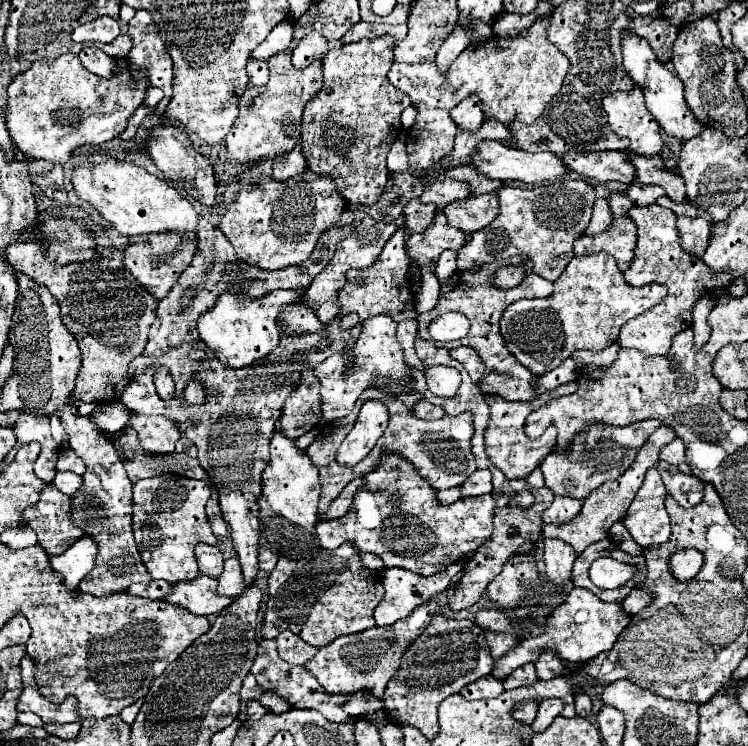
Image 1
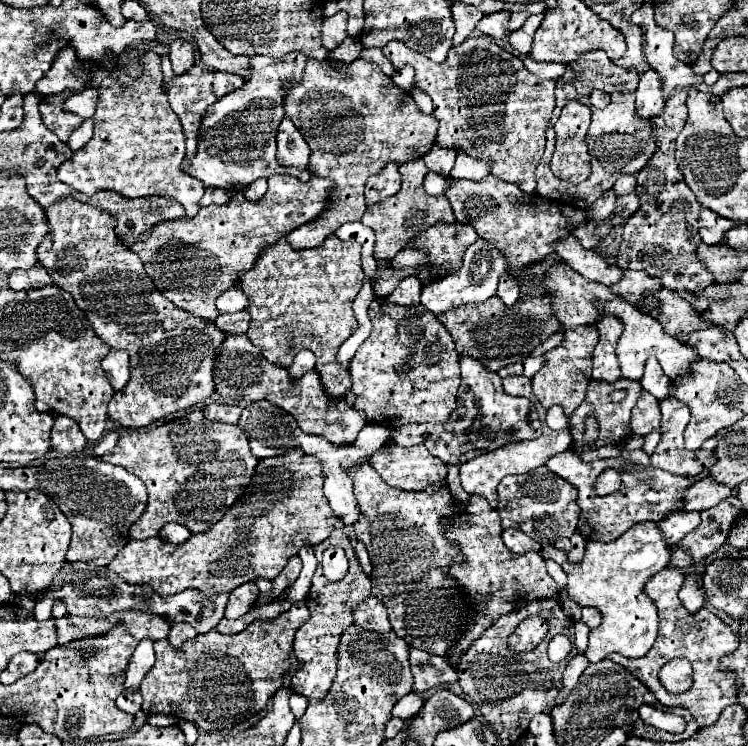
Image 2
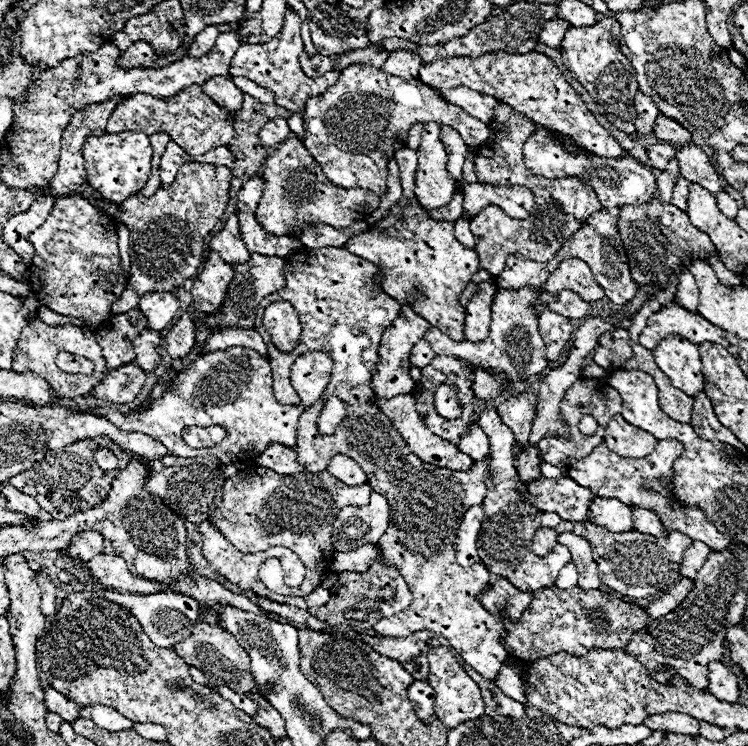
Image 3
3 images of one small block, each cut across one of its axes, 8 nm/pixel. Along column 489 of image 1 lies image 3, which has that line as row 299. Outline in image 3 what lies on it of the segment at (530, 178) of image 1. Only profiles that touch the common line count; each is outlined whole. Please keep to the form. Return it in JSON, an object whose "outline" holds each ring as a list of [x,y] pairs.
{"outline":[[[150,292],[142,296],[138,308],[148,322],[148,328],[160,332],[168,328],[180,306],[178,306],[178,298],[172,292]]]}

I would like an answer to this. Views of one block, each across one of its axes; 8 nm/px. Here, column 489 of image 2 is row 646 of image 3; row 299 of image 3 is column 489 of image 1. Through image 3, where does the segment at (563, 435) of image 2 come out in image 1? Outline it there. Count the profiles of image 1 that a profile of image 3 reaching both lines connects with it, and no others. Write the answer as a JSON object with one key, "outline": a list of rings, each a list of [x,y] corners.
{"outline":[[[492,262],[490,266],[482,266],[482,270],[478,274],[466,274],[466,272],[456,272],[454,276],[450,276],[444,286],[440,288],[440,298],[438,298],[438,304],[426,312],[426,314],[420,314],[418,316],[418,328],[420,328],[420,338],[424,340],[430,340],[430,334],[428,334],[428,324],[438,318],[440,314],[444,312],[452,312],[452,310],[458,310],[462,314],[468,316],[470,320],[470,332],[466,338],[462,340],[456,340],[456,342],[448,342],[444,344],[444,348],[452,350],[458,346],[472,346],[480,358],[484,360],[486,364],[486,370],[484,370],[484,378],[482,378],[482,390],[484,394],[498,394],[502,396],[504,400],[510,400],[510,402],[532,402],[538,398],[538,388],[536,388],[536,380],[538,376],[534,372],[530,372],[526,366],[522,366],[506,348],[504,344],[504,338],[500,334],[500,318],[504,314],[504,310],[520,300],[520,298],[544,298],[548,294],[552,294],[552,282],[532,274],[530,270],[526,272],[524,280],[514,286],[514,288],[508,288],[508,290],[502,290],[498,286],[492,284],[492,276],[496,270],[500,270],[502,266],[498,262]]]}

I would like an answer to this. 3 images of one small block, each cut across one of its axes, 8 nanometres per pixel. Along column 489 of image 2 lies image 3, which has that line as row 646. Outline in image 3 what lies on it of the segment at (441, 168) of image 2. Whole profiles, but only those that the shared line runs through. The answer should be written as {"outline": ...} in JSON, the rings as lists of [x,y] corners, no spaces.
{"outline":[[[204,622],[194,624],[192,634],[186,640],[182,640],[182,644],[176,644],[176,654],[182,660],[186,660],[188,666],[196,666],[198,670],[202,670],[210,684],[228,686],[234,688],[234,692],[242,692],[242,694],[246,694],[248,690],[258,694],[258,688],[250,674],[250,658],[246,650],[236,642],[236,638],[230,632],[222,630],[216,624],[204,624]]]}

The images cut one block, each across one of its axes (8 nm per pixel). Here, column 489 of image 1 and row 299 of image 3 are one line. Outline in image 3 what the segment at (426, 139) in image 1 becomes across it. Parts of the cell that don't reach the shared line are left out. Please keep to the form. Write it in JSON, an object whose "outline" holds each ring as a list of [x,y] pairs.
{"outline":[[[80,196],[56,198],[48,220],[28,238],[34,244],[32,294],[58,314],[88,318],[88,326],[104,322],[110,316],[110,306],[126,288],[116,230],[118,222],[98,212],[88,200]]]}

